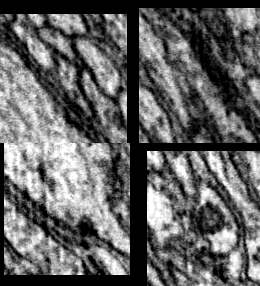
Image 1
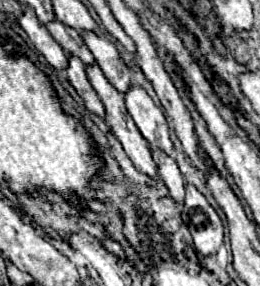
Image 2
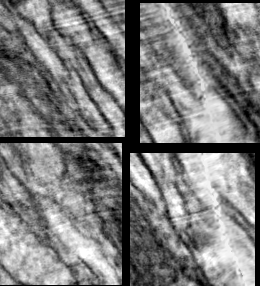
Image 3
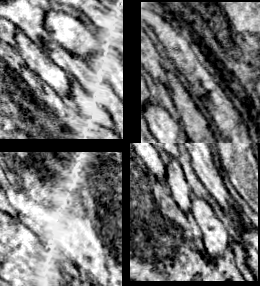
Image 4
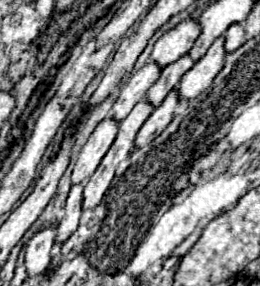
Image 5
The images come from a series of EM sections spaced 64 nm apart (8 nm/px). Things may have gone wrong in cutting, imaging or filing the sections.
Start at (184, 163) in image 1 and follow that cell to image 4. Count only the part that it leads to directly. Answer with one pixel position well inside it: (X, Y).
(177, 182)

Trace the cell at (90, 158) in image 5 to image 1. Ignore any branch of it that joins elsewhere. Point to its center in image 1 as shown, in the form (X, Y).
(146, 110)

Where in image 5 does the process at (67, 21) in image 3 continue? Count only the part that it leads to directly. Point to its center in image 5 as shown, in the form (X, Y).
(171, 47)

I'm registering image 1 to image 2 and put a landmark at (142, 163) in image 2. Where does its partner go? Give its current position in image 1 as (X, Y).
(159, 170)

